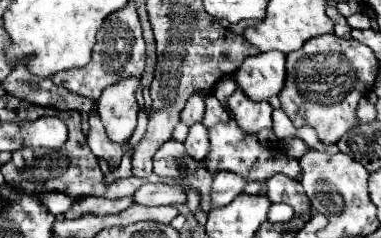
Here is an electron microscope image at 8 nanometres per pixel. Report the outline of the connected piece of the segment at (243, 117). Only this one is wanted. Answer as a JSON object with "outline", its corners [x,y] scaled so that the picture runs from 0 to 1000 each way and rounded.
{"outline":[[[619,374],[598,408],[593,450],[609,475],[614,508],[625,517],[625,534],[651,567],[714,534],[714,450],[698,424],[682,424],[682,433],[656,424],[635,391],[635,374]]]}

